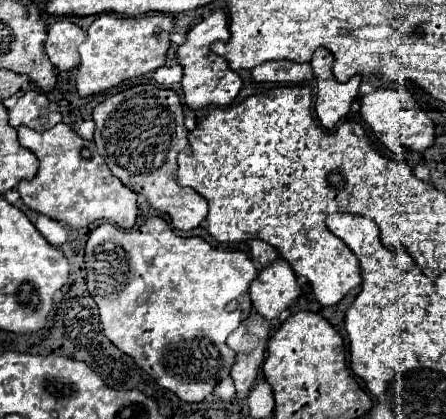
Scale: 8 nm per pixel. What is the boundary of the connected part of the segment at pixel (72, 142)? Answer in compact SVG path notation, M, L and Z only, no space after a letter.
M58 123L46 131L20 127L18 141L20 145L28 147L40 161L36 175L18 185L20 197L26 207L76 229L100 219L114 221L124 229L134 227L138 215L136 193L108 171L108 165L98 155L92 141L82 139L66 123Z

